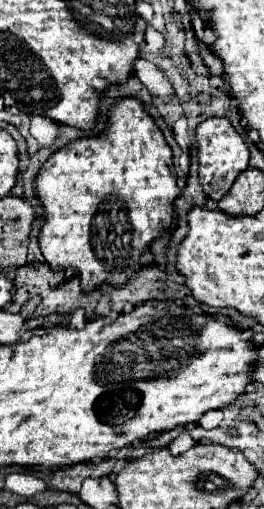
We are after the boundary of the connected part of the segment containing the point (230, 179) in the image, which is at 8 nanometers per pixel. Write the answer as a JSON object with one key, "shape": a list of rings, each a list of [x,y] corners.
{"shape":[[[208,118],[196,128],[196,142],[198,142],[198,162],[200,162],[200,184],[208,198],[218,202],[234,184],[240,172],[248,168],[248,146],[242,136],[232,128],[228,118]]]}

